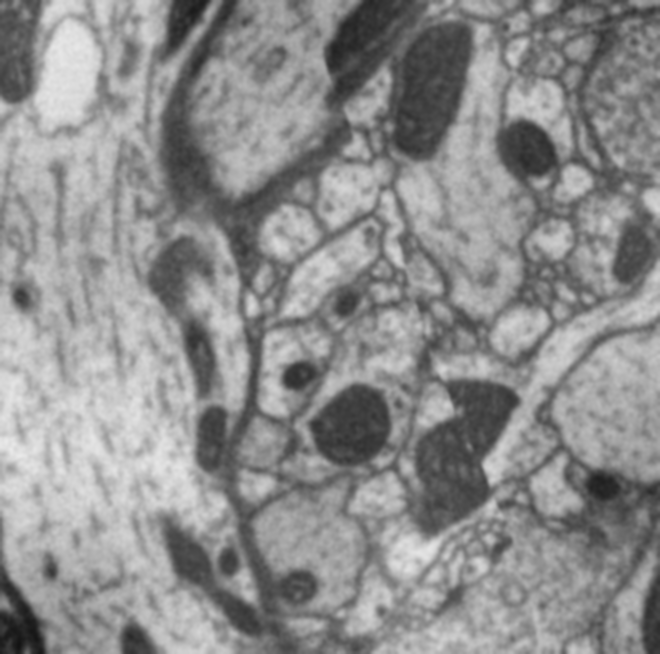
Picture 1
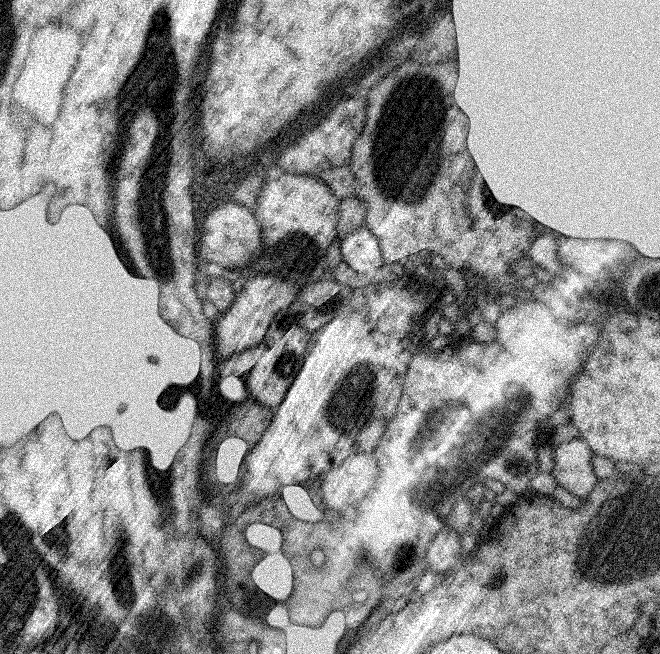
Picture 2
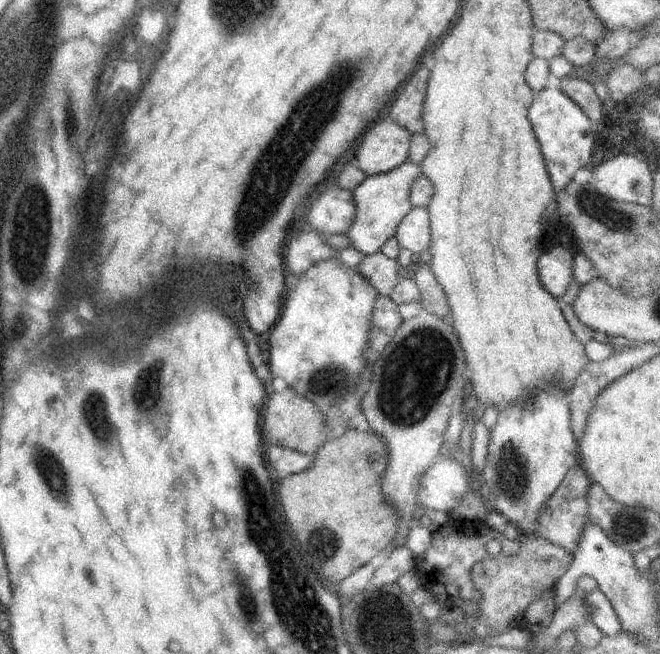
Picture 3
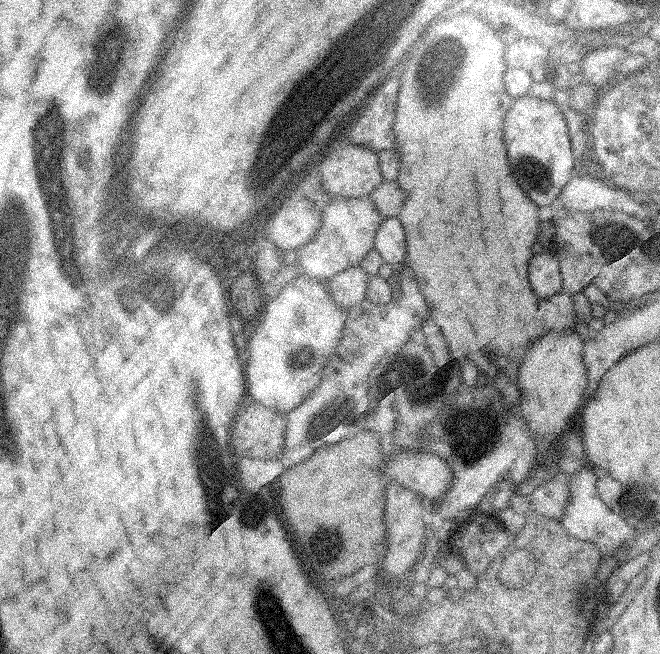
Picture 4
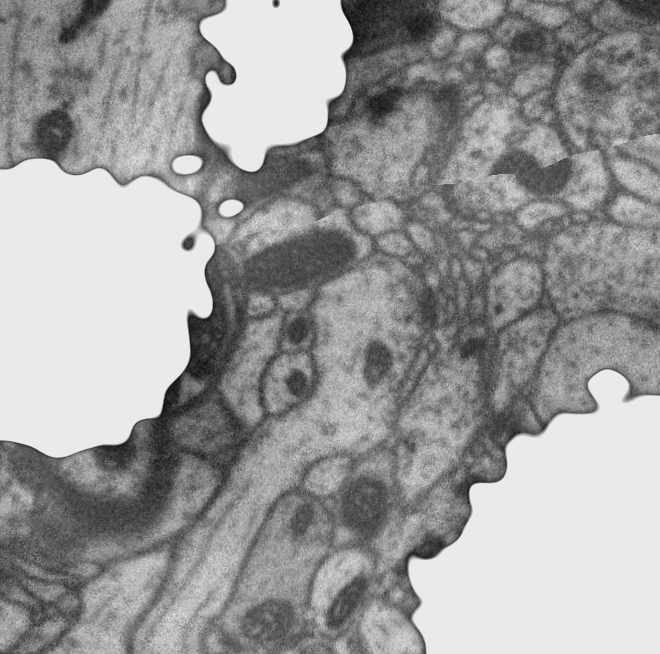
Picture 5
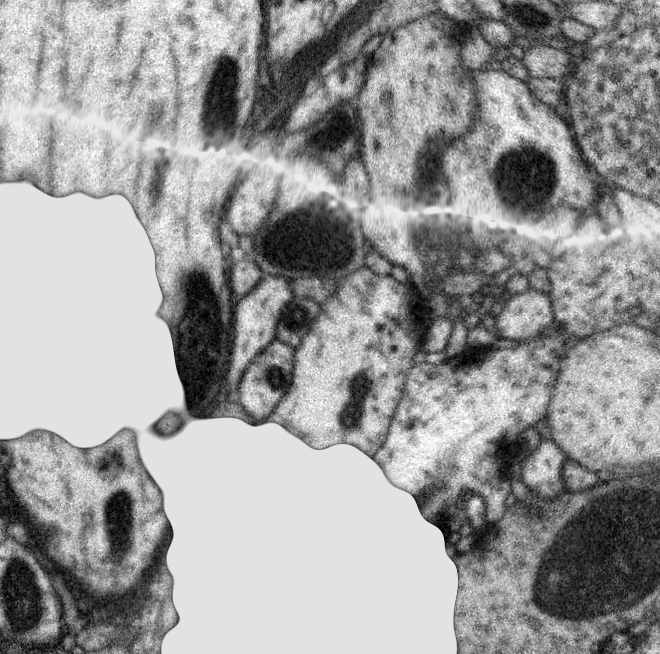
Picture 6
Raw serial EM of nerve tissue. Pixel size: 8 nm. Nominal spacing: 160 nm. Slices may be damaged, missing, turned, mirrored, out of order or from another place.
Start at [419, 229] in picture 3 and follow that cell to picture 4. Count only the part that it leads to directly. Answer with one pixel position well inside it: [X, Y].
[390, 237]

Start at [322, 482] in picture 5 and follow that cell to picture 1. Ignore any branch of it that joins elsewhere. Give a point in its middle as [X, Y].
[382, 495]

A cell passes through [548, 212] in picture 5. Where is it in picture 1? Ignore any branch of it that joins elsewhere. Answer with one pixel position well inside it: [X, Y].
[575, 180]

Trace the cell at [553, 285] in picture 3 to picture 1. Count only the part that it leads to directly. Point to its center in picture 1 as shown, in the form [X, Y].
[552, 239]

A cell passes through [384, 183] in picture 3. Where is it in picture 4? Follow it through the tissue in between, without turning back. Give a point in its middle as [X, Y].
[347, 230]

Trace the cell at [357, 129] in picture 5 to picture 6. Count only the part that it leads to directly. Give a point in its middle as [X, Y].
[417, 79]

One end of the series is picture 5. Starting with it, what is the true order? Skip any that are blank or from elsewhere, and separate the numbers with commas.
5, 6, 2, 1, 4, 3

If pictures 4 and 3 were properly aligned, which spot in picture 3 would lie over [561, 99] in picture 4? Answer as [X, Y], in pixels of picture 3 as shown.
[575, 89]

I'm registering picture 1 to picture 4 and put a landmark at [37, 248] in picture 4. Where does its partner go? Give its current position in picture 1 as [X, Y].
[56, 255]

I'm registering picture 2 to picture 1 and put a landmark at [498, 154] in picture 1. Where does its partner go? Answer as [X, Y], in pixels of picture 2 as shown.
[481, 195]

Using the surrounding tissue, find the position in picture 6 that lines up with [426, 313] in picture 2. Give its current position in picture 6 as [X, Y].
[425, 335]

